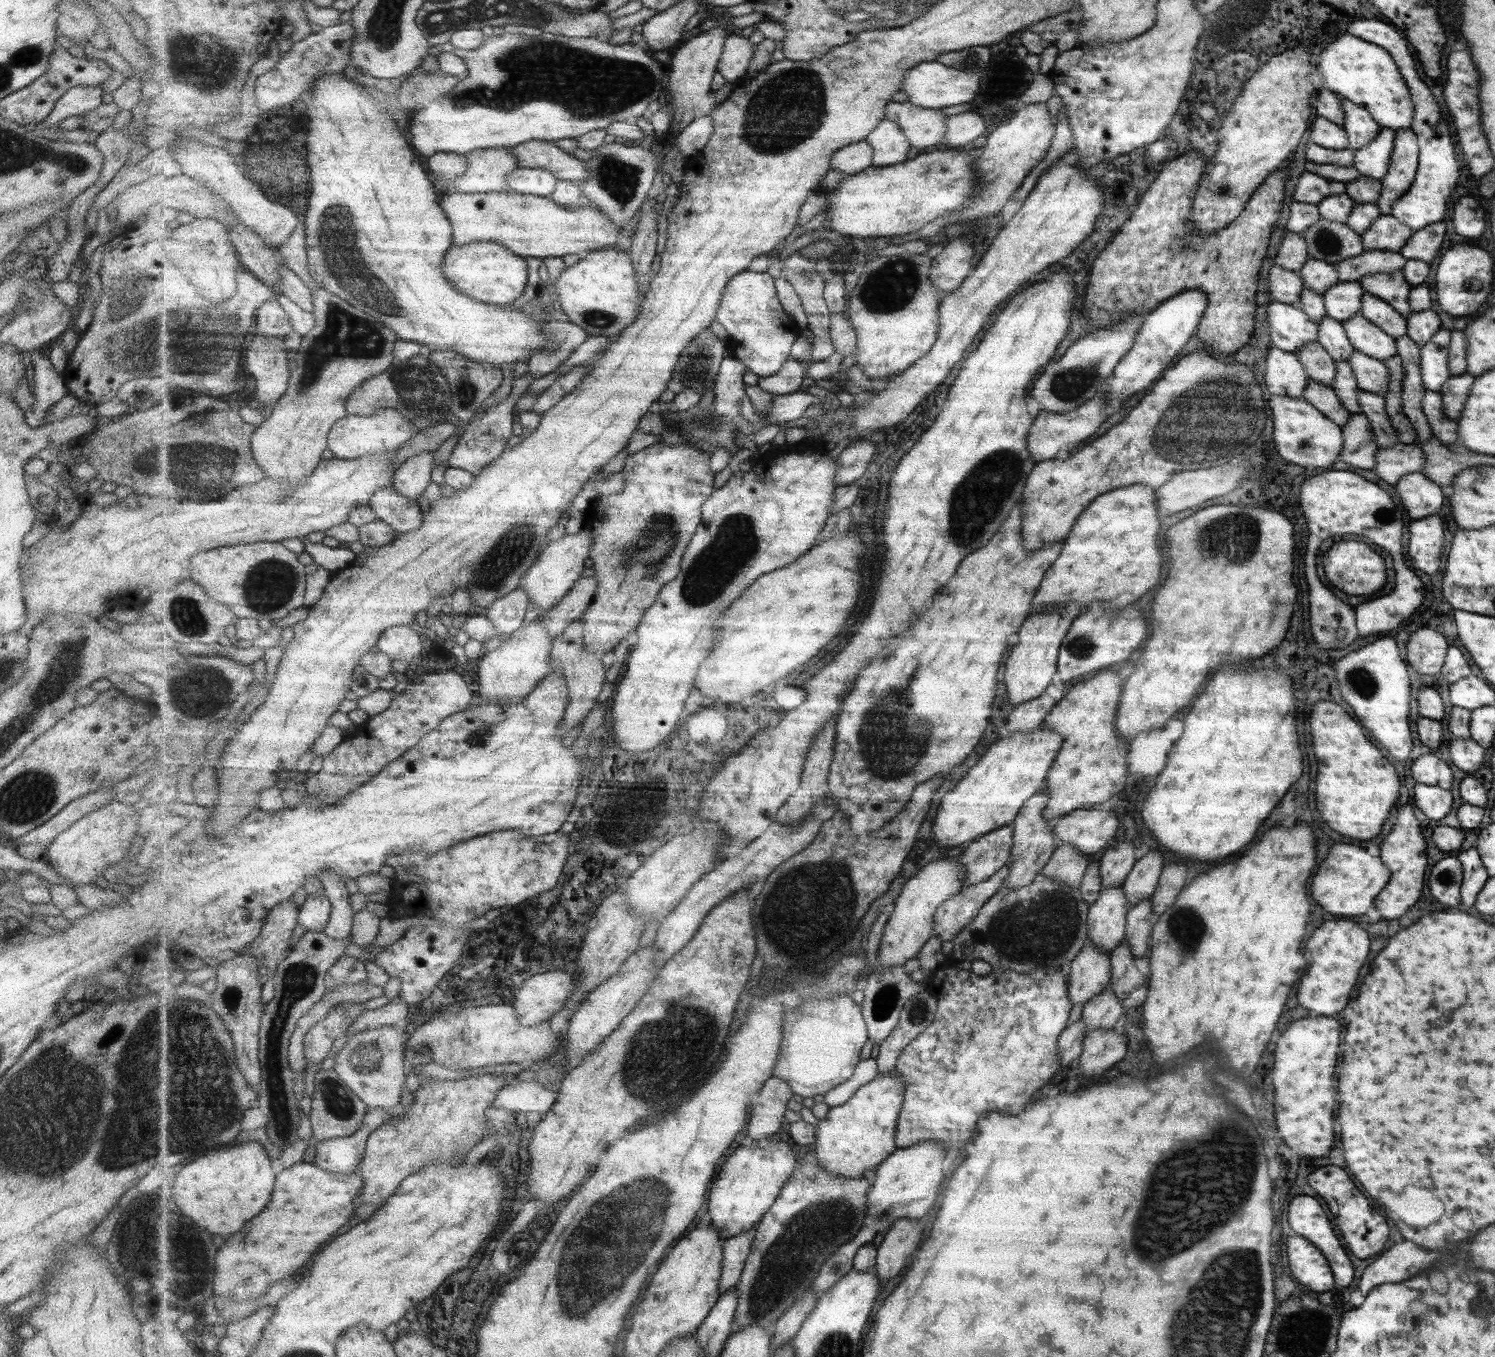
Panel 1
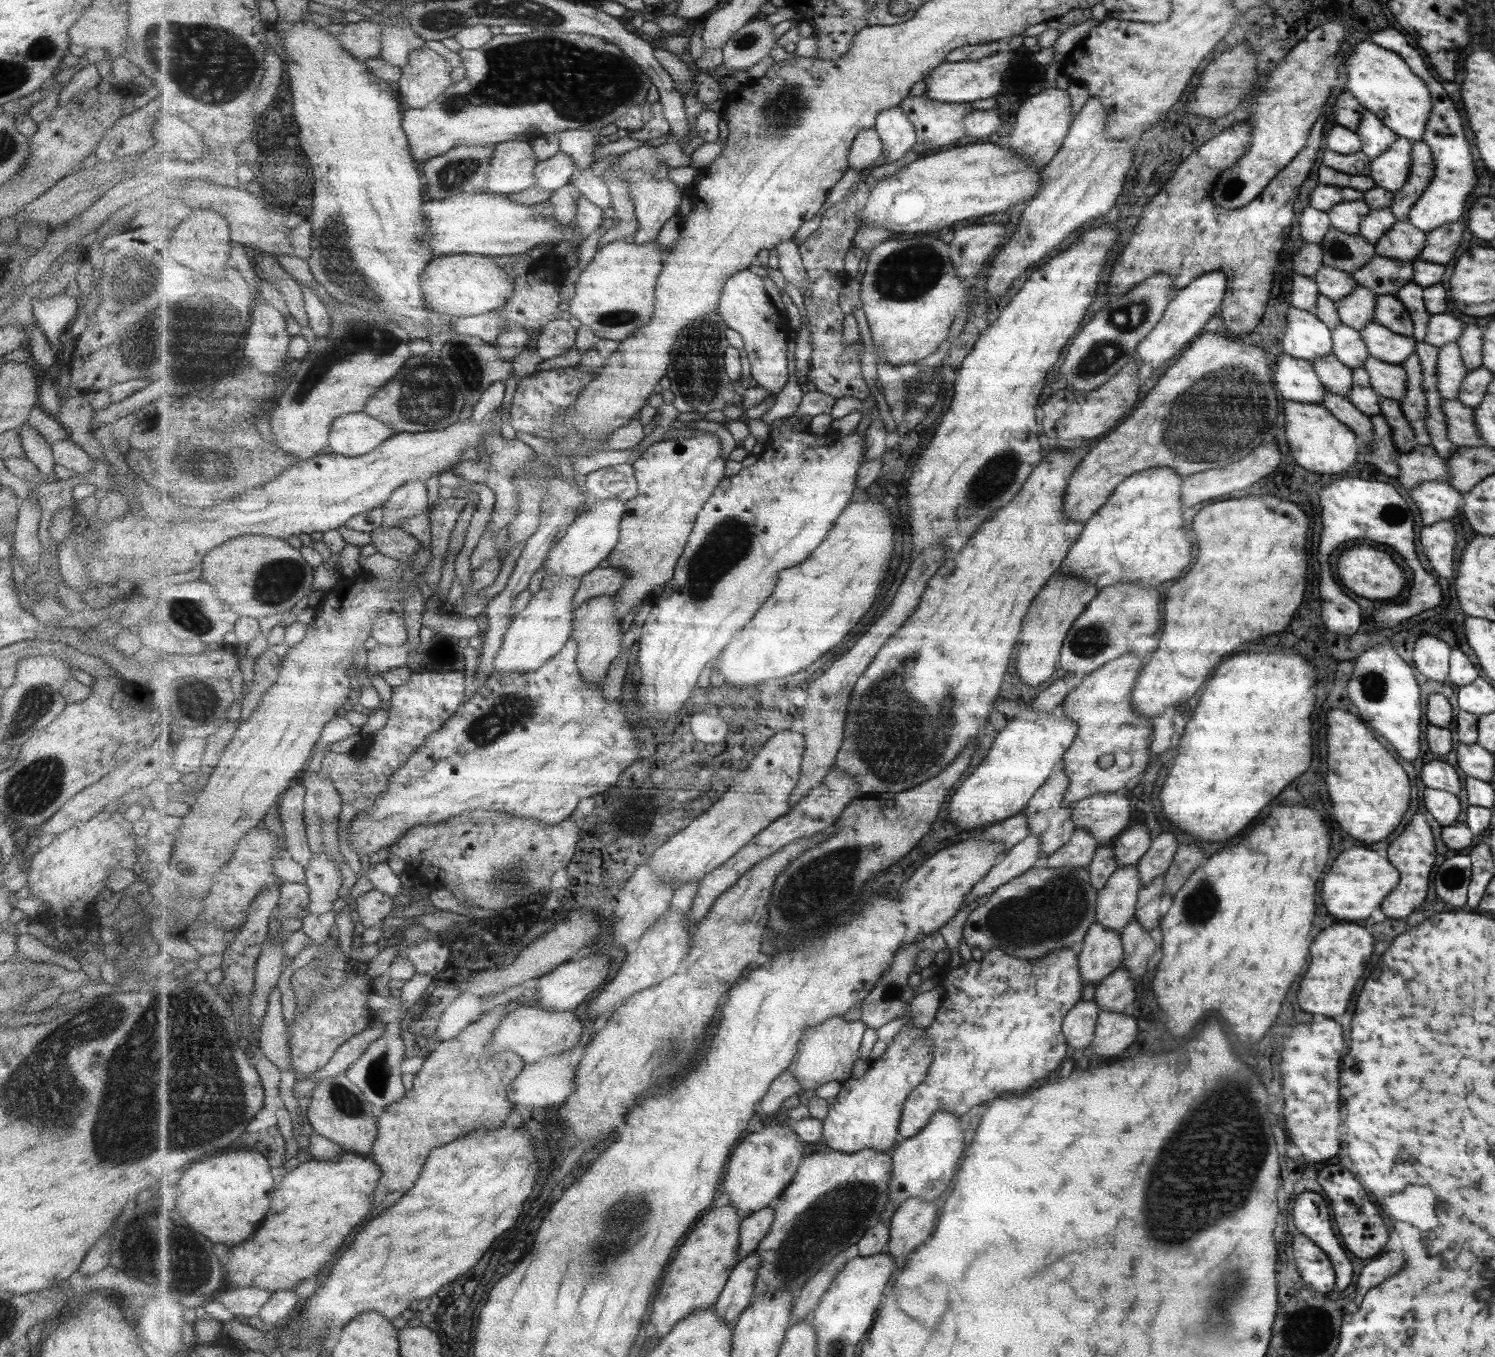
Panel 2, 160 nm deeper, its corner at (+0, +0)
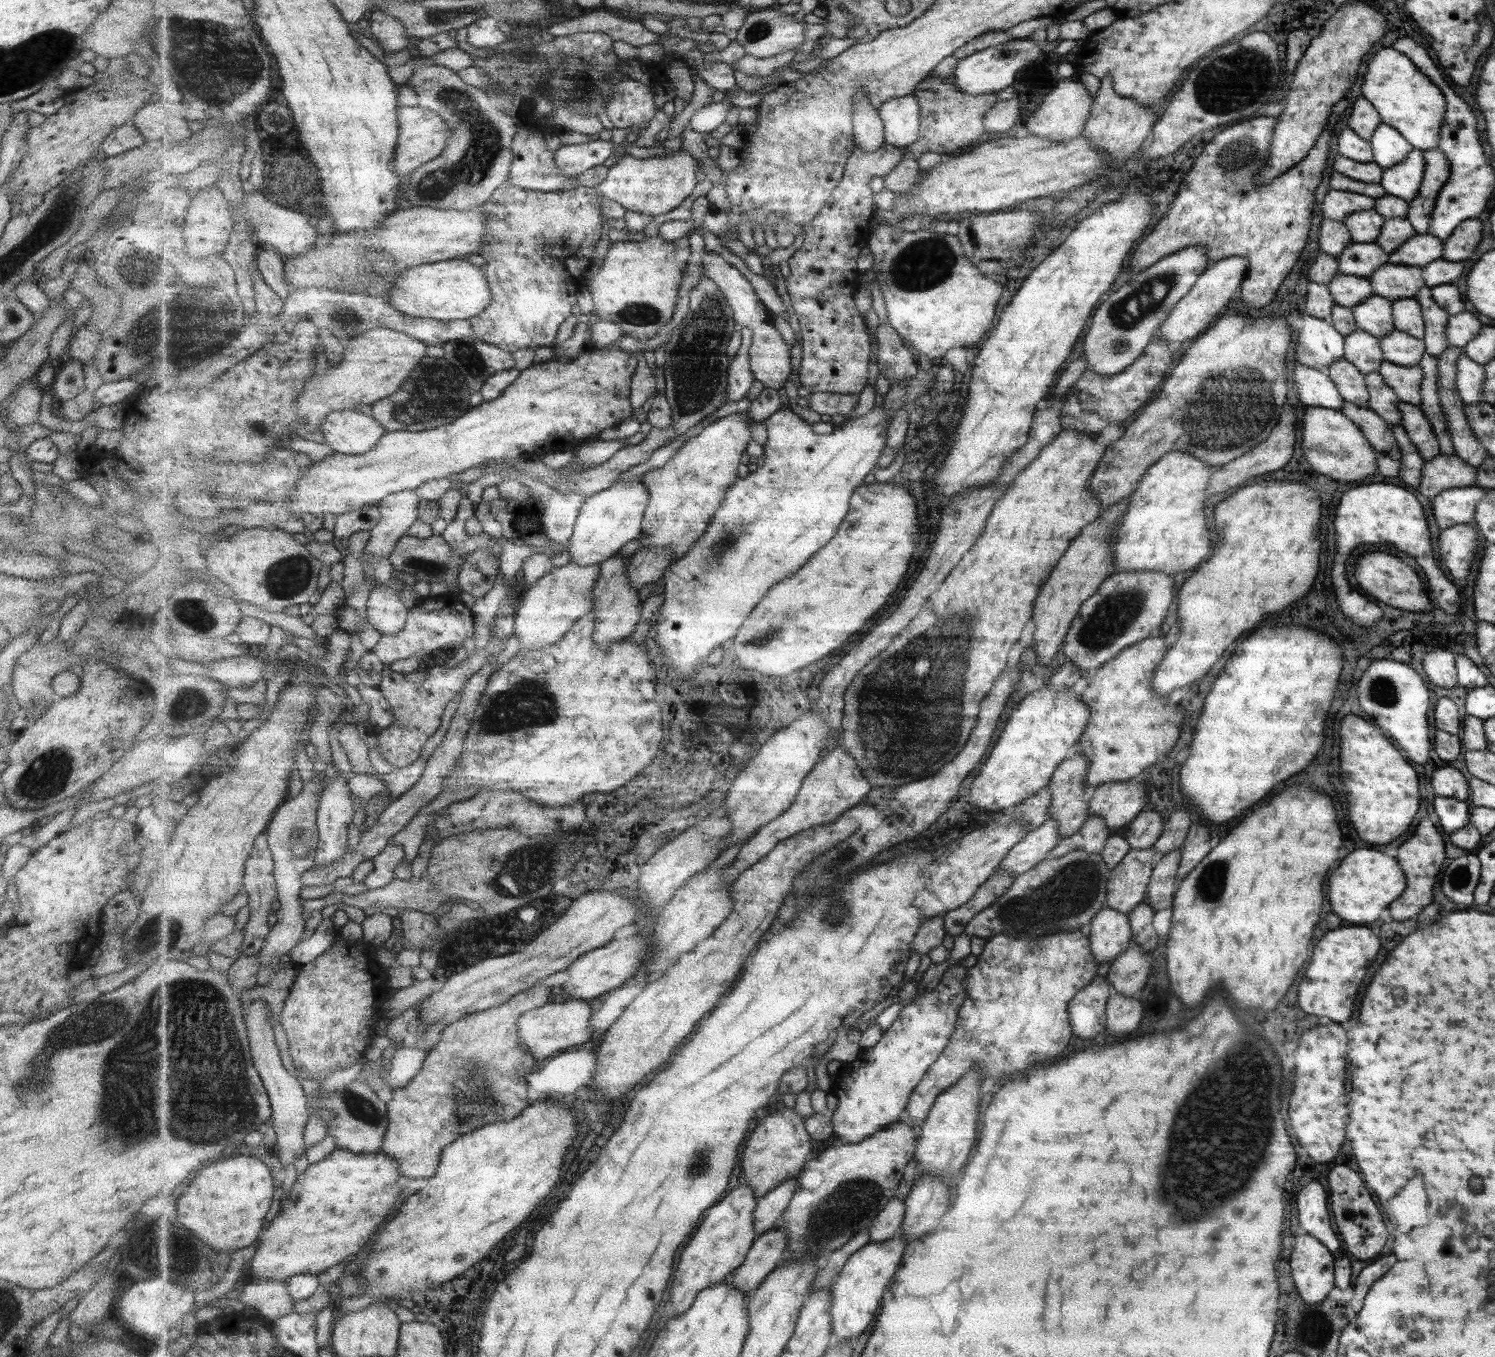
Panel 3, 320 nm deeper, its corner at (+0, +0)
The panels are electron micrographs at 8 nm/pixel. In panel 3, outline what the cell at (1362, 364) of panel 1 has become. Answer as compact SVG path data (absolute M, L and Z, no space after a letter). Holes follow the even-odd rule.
M1384 360L1378 372L1400 402L1416 407L1421 404L1420 384L1423 371L1419 365L1397 366Z

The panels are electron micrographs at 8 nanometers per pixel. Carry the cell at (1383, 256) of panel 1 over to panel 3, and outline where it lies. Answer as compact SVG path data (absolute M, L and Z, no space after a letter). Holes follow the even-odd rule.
M1384 264L1367 278L1381 298L1399 300L1413 298L1424 286L1423 270L1419 267Z

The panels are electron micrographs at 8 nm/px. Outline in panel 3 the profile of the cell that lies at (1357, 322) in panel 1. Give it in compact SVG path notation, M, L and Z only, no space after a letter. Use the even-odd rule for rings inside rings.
M1396 329L1379 340L1384 360L1397 366L1415 366L1426 352L1426 345L1421 339Z

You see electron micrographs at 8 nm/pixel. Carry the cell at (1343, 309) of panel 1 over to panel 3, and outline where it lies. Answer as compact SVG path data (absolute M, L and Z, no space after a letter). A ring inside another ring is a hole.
M1378 294L1372 295L1358 304L1352 306L1353 318L1357 330L1367 332L1374 338L1381 339L1394 329L1394 318L1392 317L1392 301L1381 298Z

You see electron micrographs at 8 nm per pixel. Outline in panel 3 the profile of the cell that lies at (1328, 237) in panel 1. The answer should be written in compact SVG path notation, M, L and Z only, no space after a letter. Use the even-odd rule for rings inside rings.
M1375 243L1347 245L1339 256L1335 256L1340 274L1357 278L1370 278L1380 266L1388 263L1389 255Z

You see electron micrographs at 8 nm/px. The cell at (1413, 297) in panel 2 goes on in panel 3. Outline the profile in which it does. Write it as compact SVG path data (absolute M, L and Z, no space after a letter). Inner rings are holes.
M1425 285L1418 290L1418 294L1414 294L1413 299L1420 304L1423 310L1426 330L1423 332L1422 341L1426 345L1425 353L1439 356L1442 350L1447 350L1450 346L1447 336L1445 336L1449 315L1437 306L1431 296L1431 289Z

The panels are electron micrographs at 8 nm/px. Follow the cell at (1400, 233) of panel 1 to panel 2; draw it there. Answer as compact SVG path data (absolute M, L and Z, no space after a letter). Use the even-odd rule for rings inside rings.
M1396 220L1375 244L1376 254L1383 258L1410 260L1413 263L1424 249L1425 235L1411 223Z

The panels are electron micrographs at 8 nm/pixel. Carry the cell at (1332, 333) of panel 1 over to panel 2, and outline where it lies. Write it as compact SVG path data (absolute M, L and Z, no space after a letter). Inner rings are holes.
M1339 323L1337 328L1331 331L1331 338L1334 343L1331 353L1351 369L1362 367L1370 356L1363 339L1352 327Z

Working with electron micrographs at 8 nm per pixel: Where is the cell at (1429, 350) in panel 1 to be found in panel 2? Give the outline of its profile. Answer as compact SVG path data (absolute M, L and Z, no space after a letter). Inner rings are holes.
M1448 342L1437 346L1438 364L1435 373L1438 374L1438 390L1445 400L1458 400L1460 384L1468 370L1462 364L1462 356L1456 342Z

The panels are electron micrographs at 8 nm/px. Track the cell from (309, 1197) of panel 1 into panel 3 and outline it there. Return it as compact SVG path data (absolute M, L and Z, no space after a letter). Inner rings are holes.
M338 1148L323 1162L315 1166L309 1164L306 1170L301 1180L293 1186L289 1202L283 1208L283 1214L271 1224L269 1232L265 1230L265 1234L261 1236L261 1248L257 1256L250 1260L253 1264L251 1274L254 1280L265 1277L271 1281L287 1282L291 1277L307 1273L318 1275L335 1264L341 1264L351 1254L361 1252L373 1240L373 1236L379 1234L381 1226L387 1222L385 1218L391 1216L391 1210L403 1192L403 1188L399 1188L399 1162L382 1151L357 1154L349 1149Z

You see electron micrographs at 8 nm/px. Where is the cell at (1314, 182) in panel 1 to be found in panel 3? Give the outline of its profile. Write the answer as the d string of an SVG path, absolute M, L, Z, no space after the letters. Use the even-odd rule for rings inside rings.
M1330 189L1329 192L1325 193L1322 213L1325 219L1343 222L1348 214L1353 214L1360 210L1371 210L1374 206L1374 198L1354 194L1353 192Z

